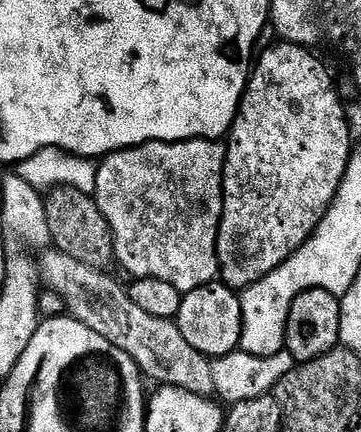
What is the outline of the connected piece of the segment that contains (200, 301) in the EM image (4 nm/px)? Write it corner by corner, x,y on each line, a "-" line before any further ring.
222,280
186,291
181,312
175,319
176,326
185,340
199,352
212,359
222,358
240,349
243,341
243,301
234,287

